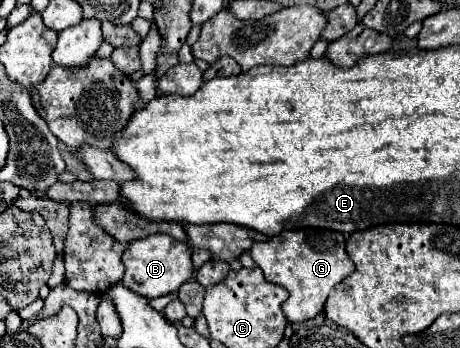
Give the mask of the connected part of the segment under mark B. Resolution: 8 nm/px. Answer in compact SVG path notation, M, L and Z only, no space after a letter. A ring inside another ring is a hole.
M150 235L144 239L132 241L122 255L122 263L126 267L122 277L124 287L128 287L130 291L146 299L154 299L154 297L162 297L178 291L180 285L190 279L194 269L190 247L186 243L180 243L178 239L172 239L170 235Z

